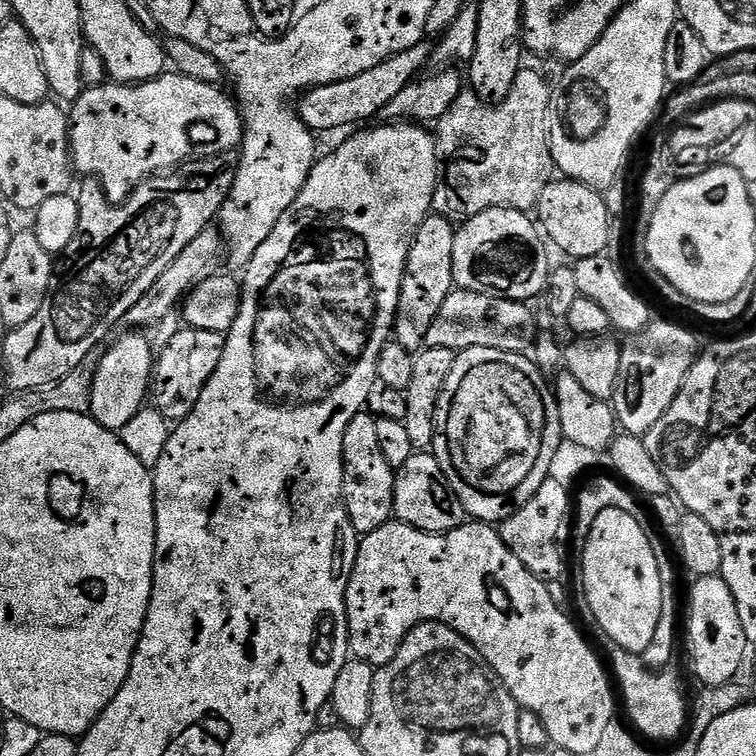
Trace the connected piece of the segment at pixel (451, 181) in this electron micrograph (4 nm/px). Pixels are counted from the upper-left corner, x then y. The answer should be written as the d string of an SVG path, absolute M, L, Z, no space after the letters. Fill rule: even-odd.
M525 67L514 78L514 86L510 90L510 94L506 94L506 98L502 101L485 102L471 90L461 91L459 98L454 102L454 106L450 106L450 110L446 110L446 114L434 128L436 155L439 167L442 169L442 179L437 183L436 199L434 201L434 208L437 213L447 214L449 217L463 222L469 220L471 216L477 216L491 208L516 208L519 212L528 212L535 209L542 190L546 190L546 186L552 183L557 175L556 163L552 157L550 142L548 141L548 107L552 101L552 90L553 85L551 83L547 84L534 69Z

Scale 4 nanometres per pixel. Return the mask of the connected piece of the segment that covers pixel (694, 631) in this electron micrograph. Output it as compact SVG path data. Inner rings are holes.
M702 576L691 581L692 589L688 592L688 660L692 663L692 672L701 681L701 685L713 688L714 686L722 686L723 684L733 683L737 679L736 676L740 672L740 667L744 664L744 655L750 652L748 643L746 642L746 634L742 630L742 618L738 618L738 606L734 606L734 594L730 594L730 586L726 586L724 579L718 576Z

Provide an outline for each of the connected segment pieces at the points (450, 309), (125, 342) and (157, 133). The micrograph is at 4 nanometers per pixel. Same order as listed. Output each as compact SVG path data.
M454 290L442 302L438 318L426 334L425 345L430 348L445 348L456 353L465 352L467 348L489 348L503 352L527 353L536 343L538 327L527 303L519 300L507 300L490 294L474 294Z
M124 334L120 341L100 357L92 383L93 420L106 430L120 434L123 428L141 408L145 407L150 396L152 369L154 367L154 348L144 334Z
M172 70L165 71L164 75L154 78L150 82L141 84L117 84L115 82L105 82L99 84L97 88L88 88L82 93L70 108L70 127L68 139L72 149L72 162L77 173L81 172L81 177L91 178L100 181L104 187L104 195L107 196L109 204L115 206L122 204L124 199L149 176L167 173L175 170L182 164L187 164L190 160L202 160L205 156L223 156L232 154L239 149L244 139L244 118L240 114L240 109L233 97L228 96L220 88L215 88L212 84L207 84L204 80L195 80L192 76L179 76Z

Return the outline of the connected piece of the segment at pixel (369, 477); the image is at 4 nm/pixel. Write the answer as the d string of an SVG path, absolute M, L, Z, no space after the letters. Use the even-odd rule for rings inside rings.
M372 414L355 416L346 426L346 434L342 438L342 458L344 459L344 481L342 494L344 505L348 511L350 522L354 526L357 537L368 536L394 516L394 486L397 469L386 462L382 455L377 437L378 419Z

